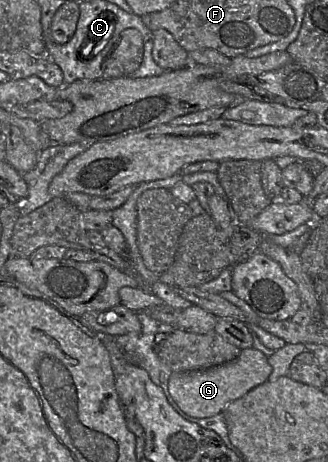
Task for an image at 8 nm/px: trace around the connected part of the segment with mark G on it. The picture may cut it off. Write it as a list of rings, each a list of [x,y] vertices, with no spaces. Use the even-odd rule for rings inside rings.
[[[255,348],[241,350],[233,361],[183,373],[172,373],[168,391],[180,409],[193,418],[208,418],[221,413],[232,401],[244,396],[251,389],[265,383],[272,372],[268,357]]]

